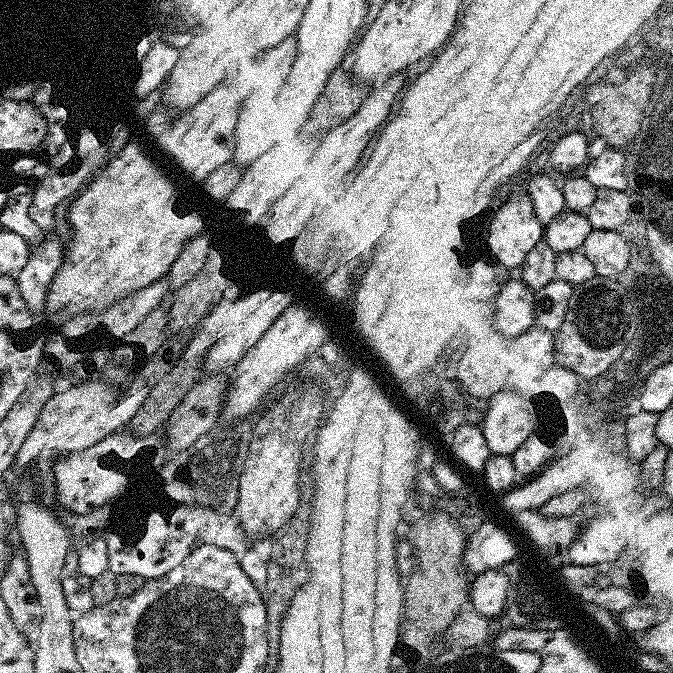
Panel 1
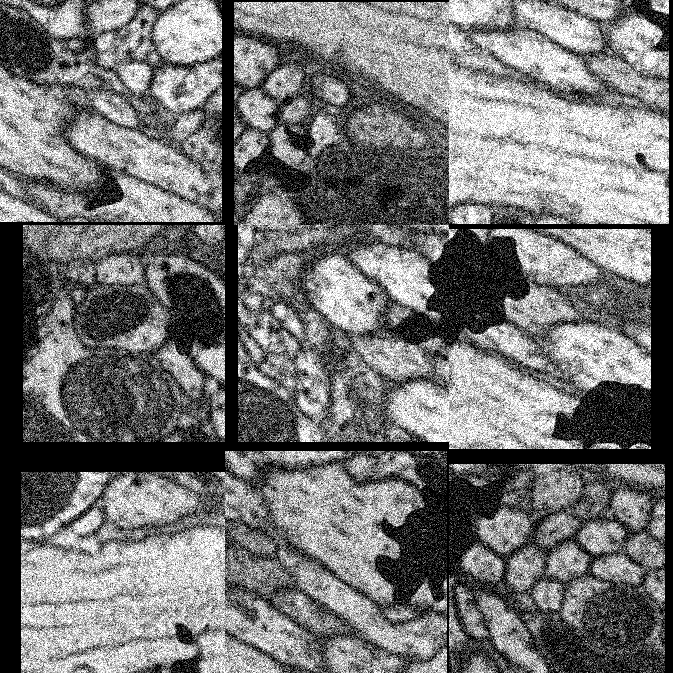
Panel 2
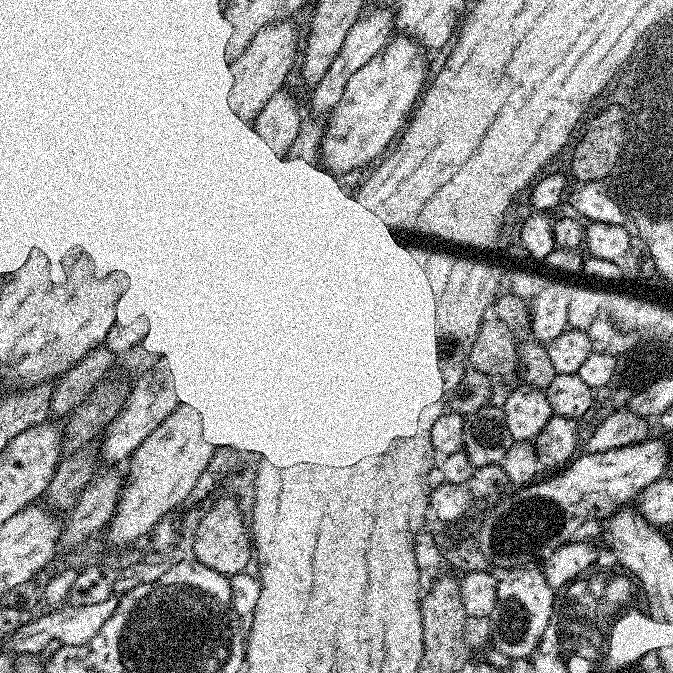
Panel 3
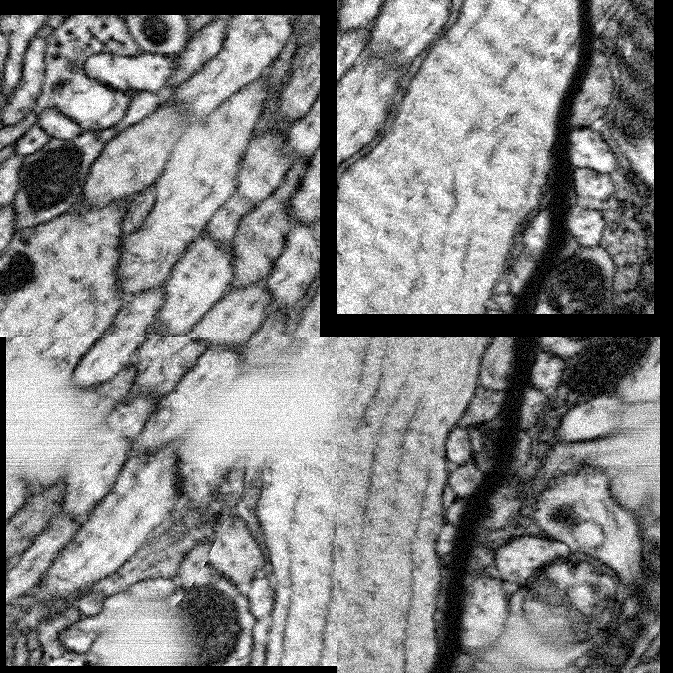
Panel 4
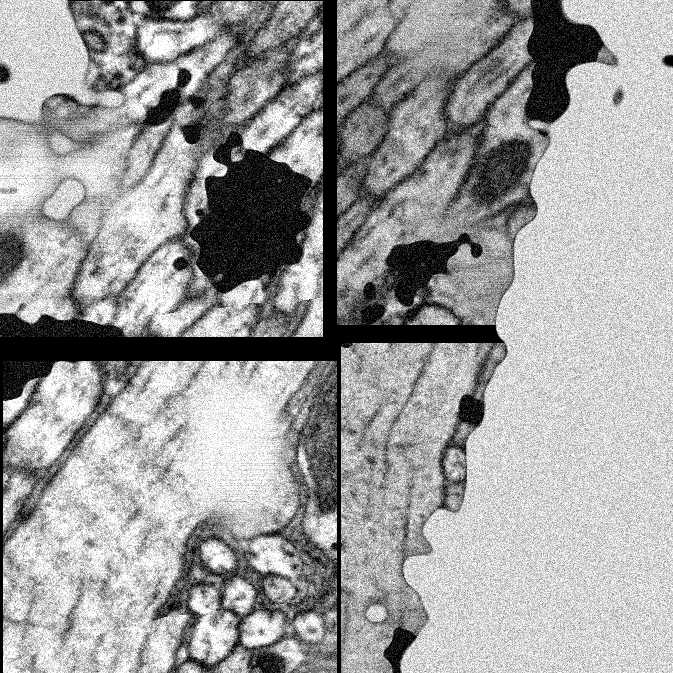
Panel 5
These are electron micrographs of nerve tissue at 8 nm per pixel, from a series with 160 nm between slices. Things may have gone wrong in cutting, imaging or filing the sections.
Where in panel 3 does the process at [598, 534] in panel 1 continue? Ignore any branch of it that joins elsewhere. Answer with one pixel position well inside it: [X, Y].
[659, 503]

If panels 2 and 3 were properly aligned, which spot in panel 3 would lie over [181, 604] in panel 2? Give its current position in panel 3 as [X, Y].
[341, 502]

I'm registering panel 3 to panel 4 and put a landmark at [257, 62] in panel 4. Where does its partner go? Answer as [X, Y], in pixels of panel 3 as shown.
[252, 49]

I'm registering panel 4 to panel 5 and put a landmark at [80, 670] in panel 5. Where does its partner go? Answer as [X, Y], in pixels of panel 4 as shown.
[404, 278]

